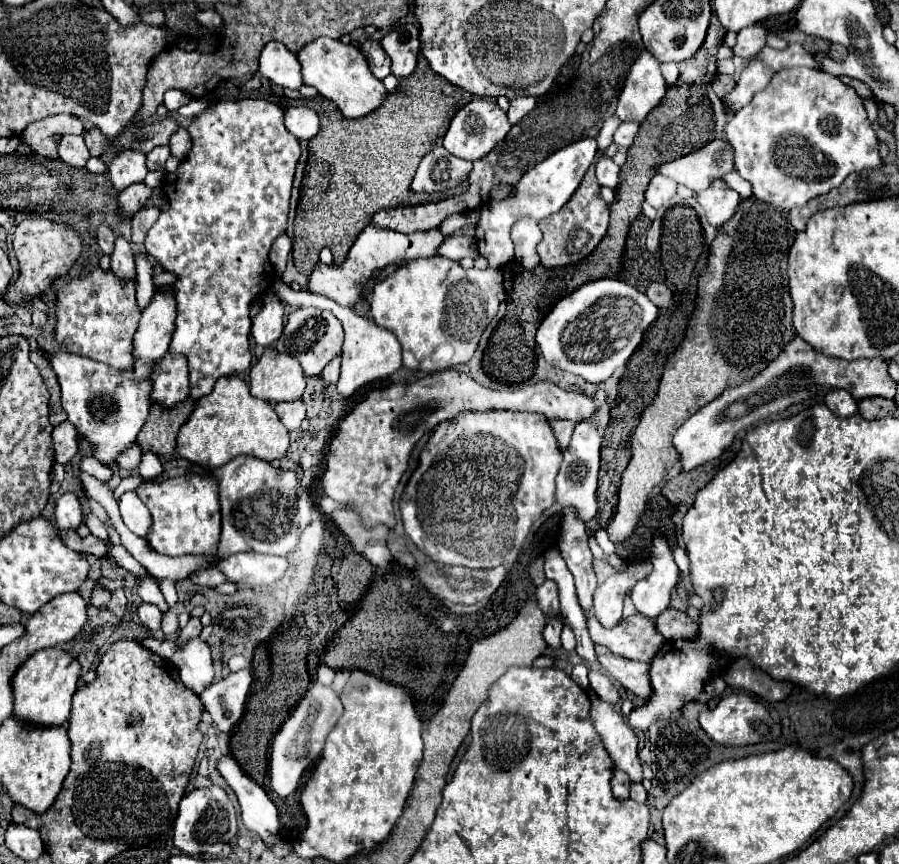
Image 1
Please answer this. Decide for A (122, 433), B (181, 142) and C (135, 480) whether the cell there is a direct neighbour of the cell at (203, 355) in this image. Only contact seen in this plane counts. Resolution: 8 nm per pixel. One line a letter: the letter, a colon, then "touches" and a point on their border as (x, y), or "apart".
A: touches (173, 322)
B: touches (191, 144)
C: apart

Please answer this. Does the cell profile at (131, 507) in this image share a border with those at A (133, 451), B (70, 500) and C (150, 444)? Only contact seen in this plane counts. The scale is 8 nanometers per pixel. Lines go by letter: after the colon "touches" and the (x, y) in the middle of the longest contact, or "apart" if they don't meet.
A: apart
B: apart
C: apart

